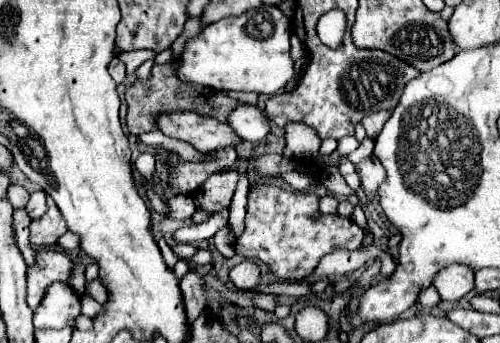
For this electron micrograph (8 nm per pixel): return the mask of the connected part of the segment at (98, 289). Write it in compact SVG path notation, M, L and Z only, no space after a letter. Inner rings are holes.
M98 278L86 285L85 292L95 298L100 304L107 301L107 289L101 284L101 281Z

